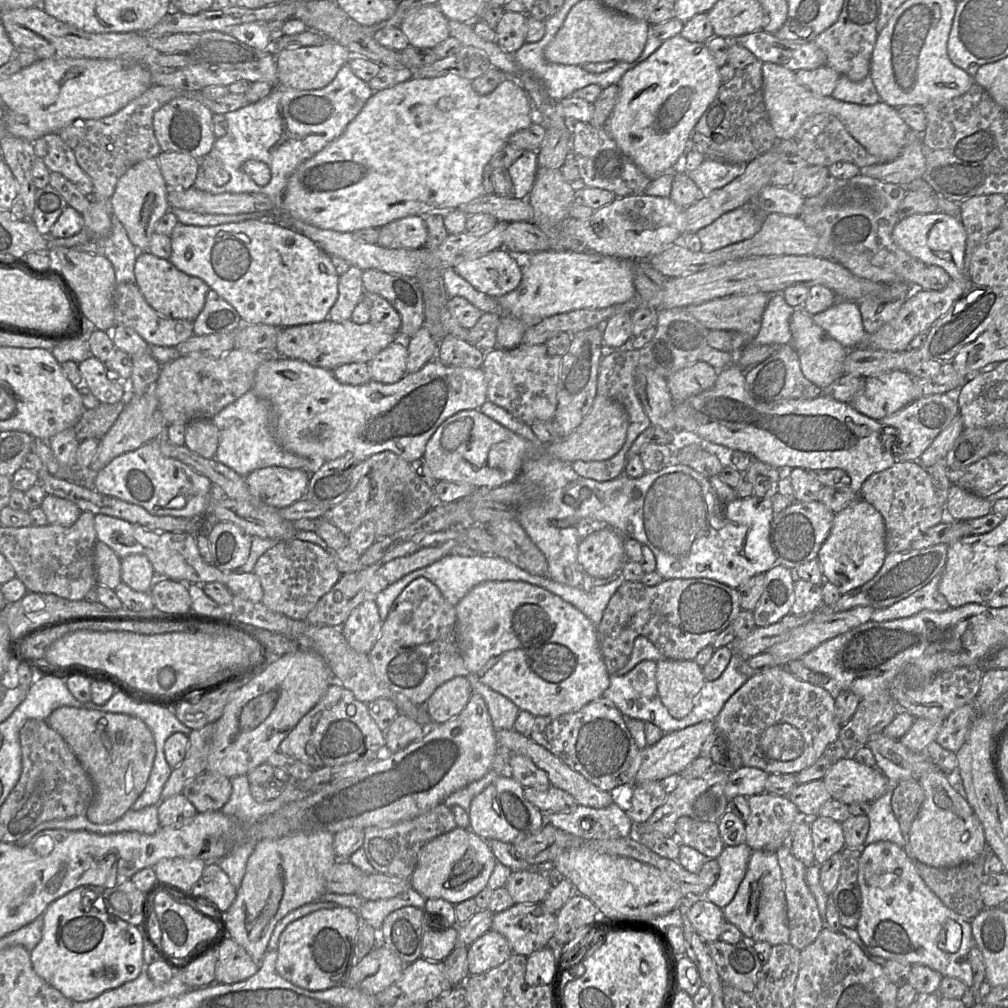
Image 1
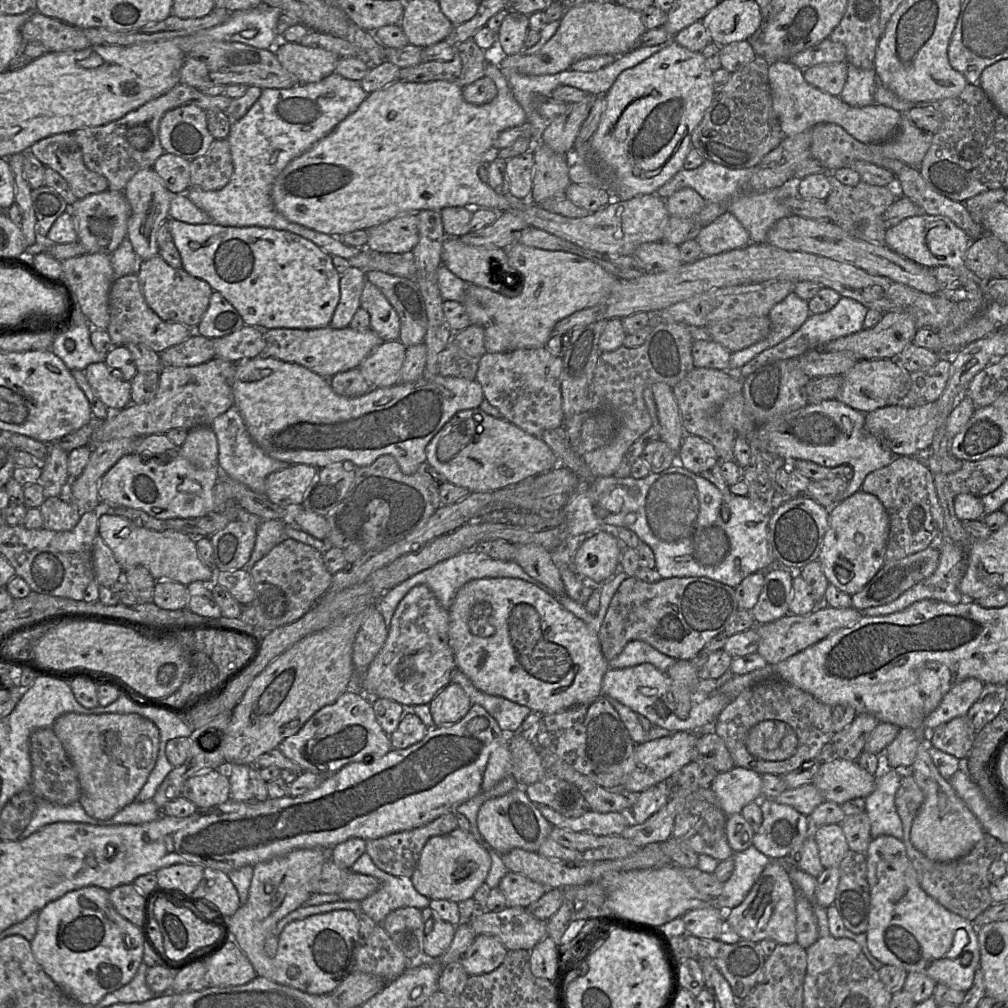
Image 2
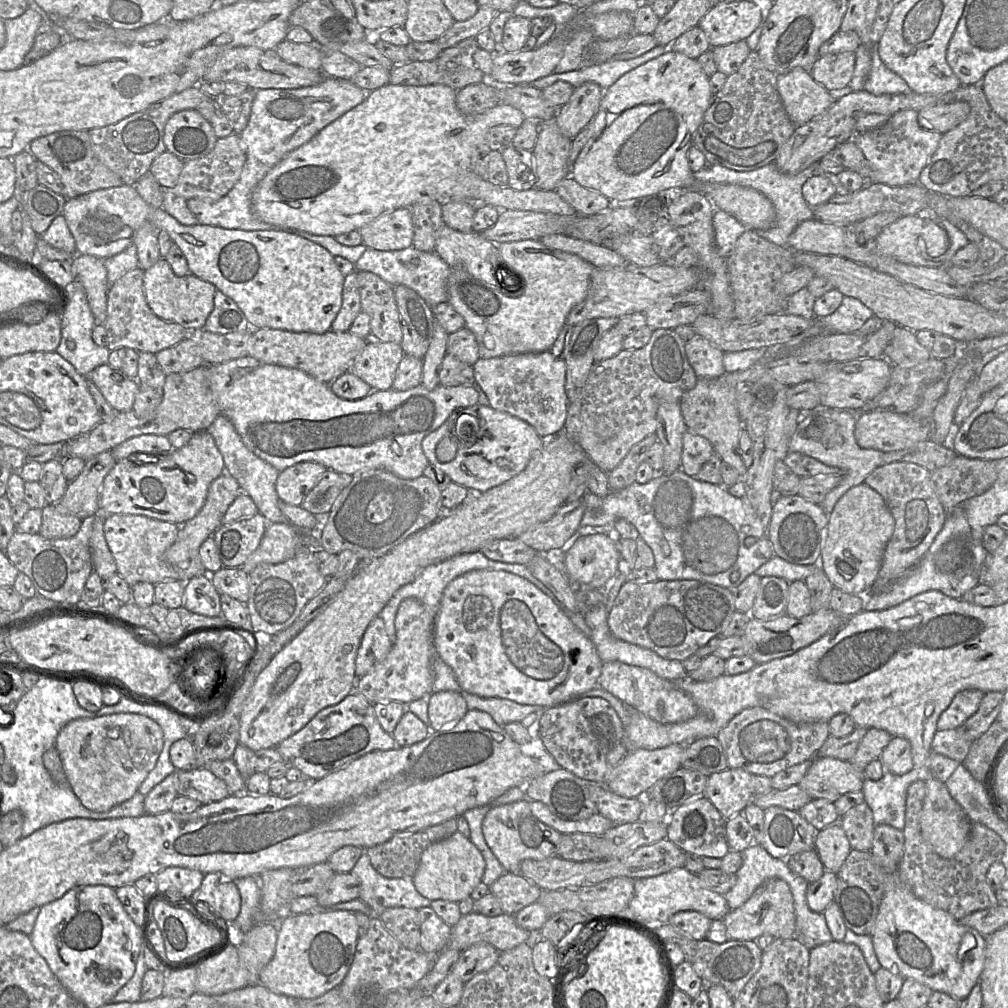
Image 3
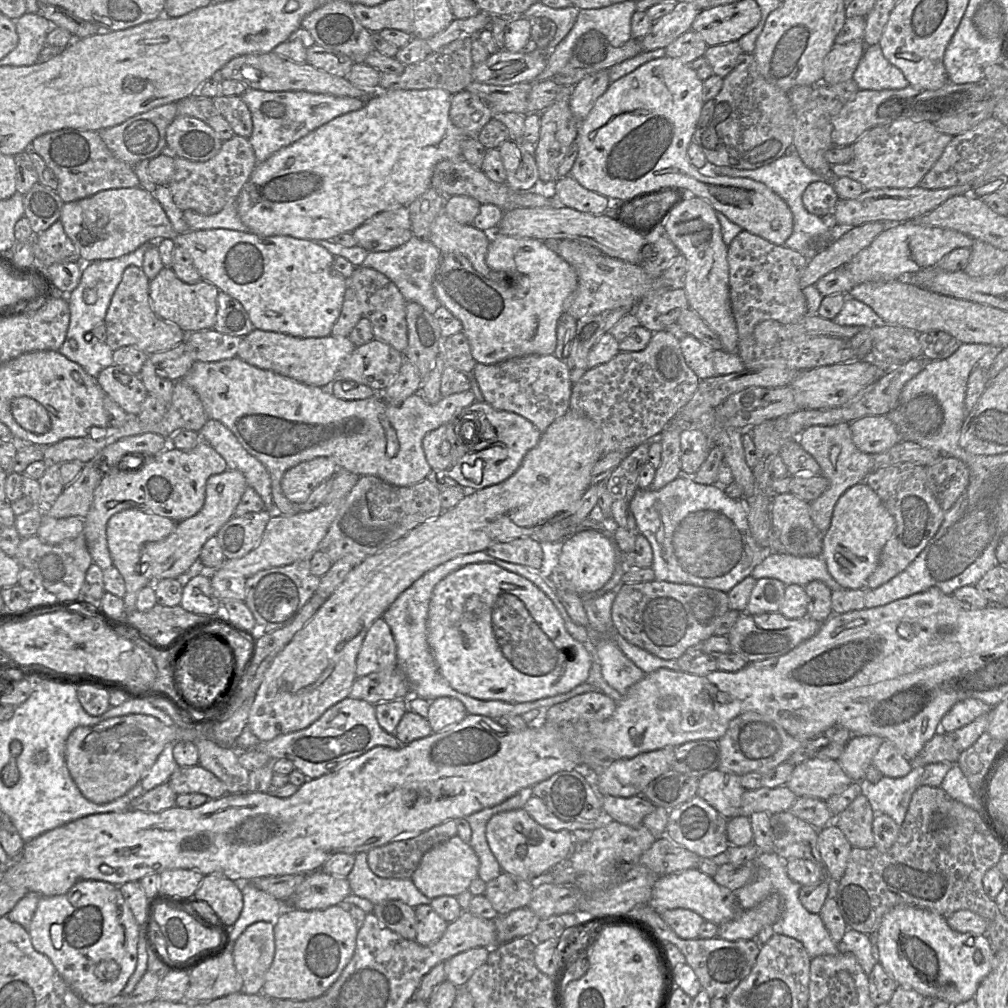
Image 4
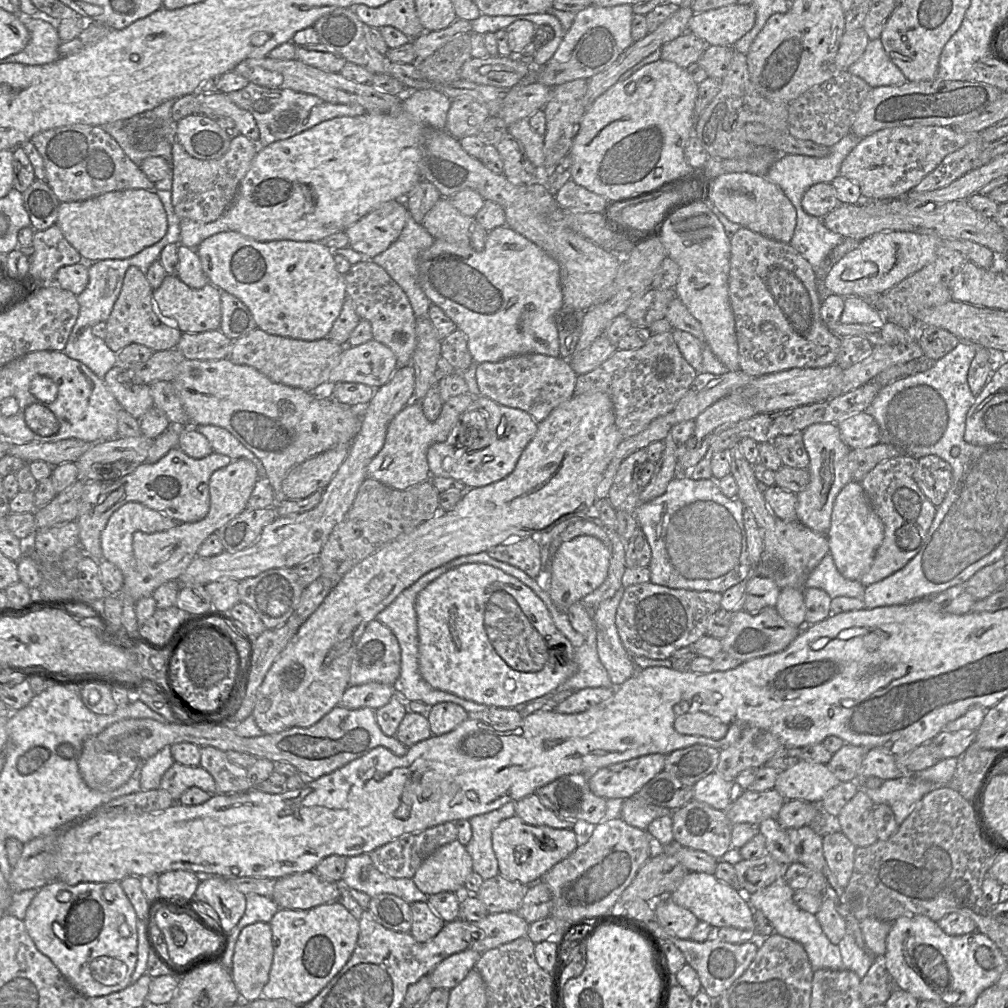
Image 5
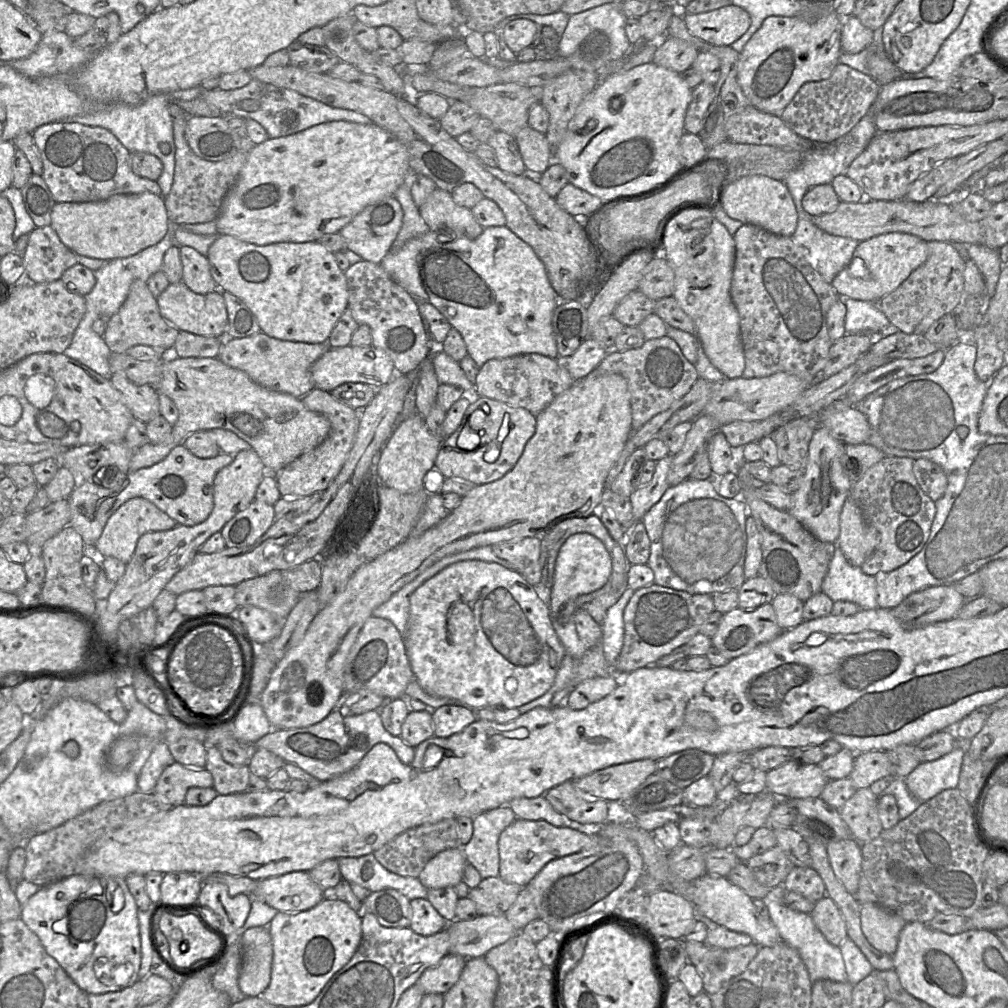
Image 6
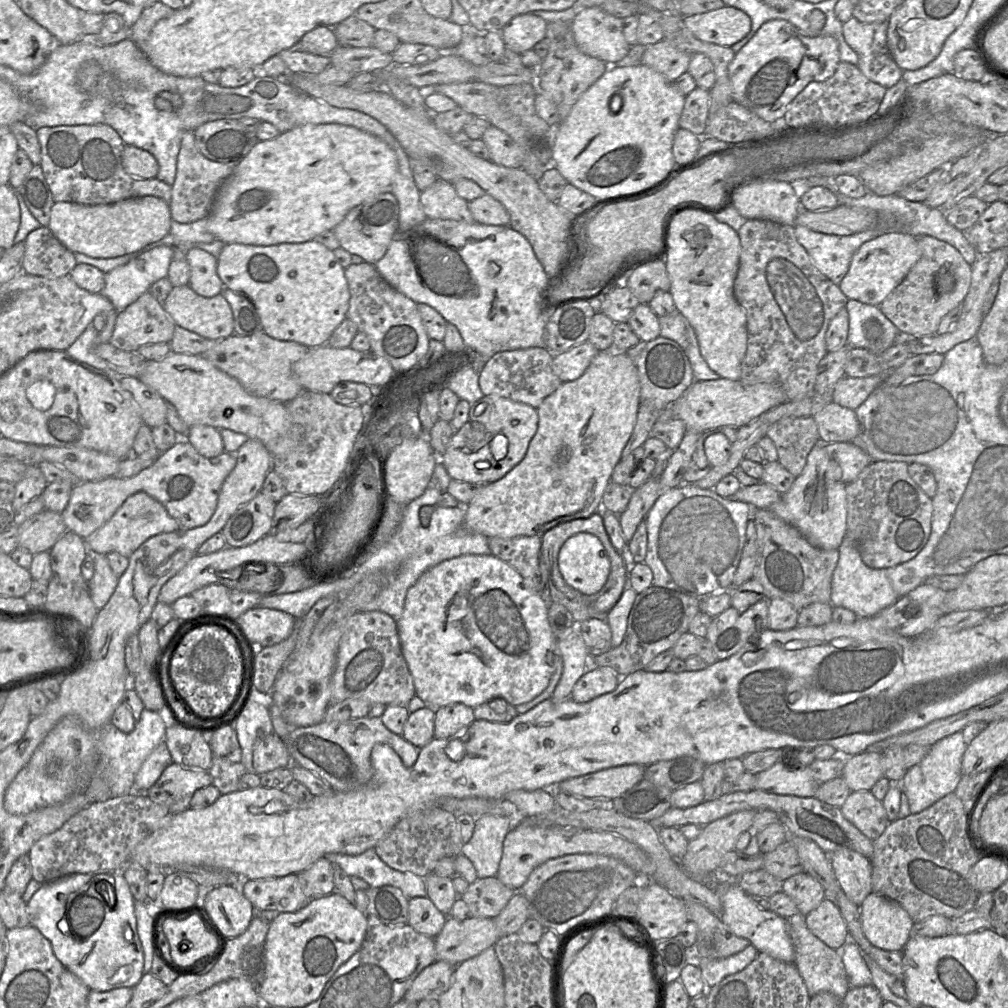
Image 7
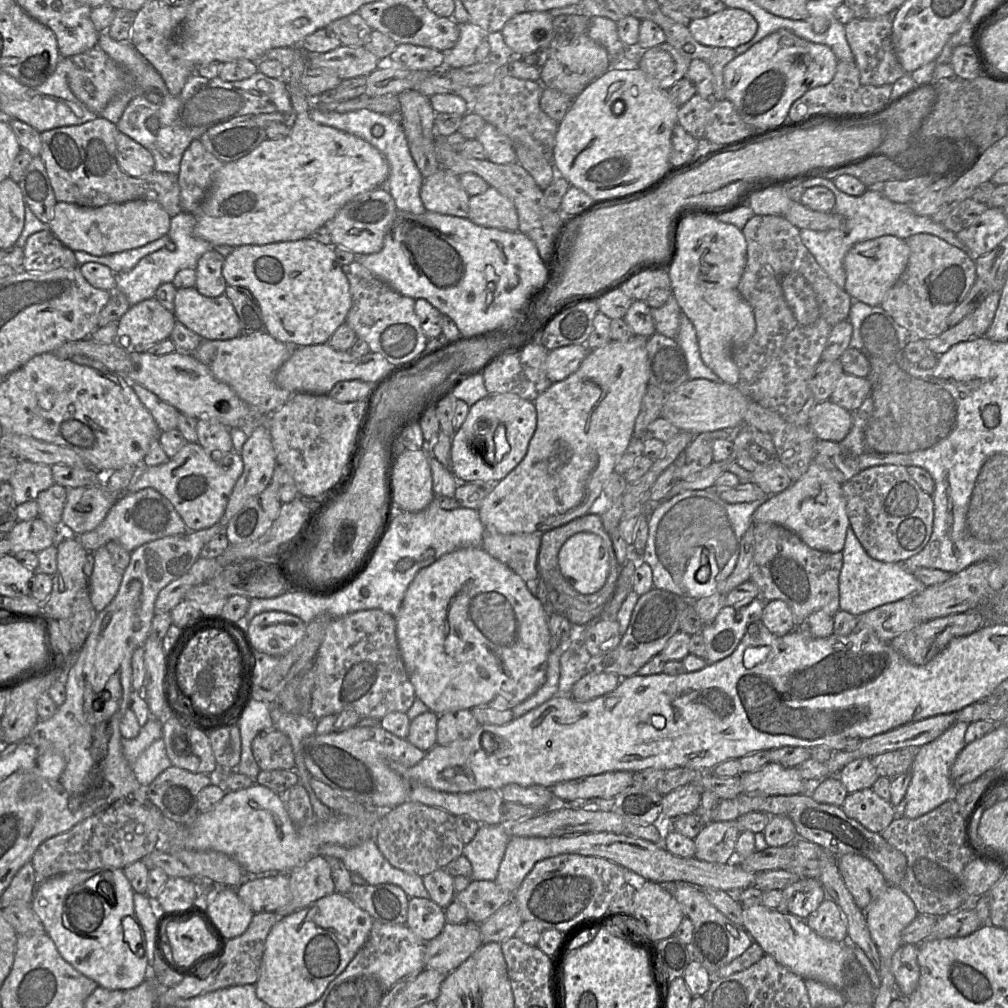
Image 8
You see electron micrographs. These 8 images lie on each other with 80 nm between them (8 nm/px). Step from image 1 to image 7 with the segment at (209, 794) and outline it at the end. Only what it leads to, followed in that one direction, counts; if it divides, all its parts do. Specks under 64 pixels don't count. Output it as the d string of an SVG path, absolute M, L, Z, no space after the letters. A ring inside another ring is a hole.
M173 762L147 791L147 795L155 803L167 807L170 814L178 814L190 808L196 790L211 784L212 777L208 771L187 769Z

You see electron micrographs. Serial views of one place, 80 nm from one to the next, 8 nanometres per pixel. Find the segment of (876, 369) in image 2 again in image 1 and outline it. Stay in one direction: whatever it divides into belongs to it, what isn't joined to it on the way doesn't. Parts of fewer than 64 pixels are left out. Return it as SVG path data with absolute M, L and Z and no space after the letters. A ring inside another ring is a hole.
M895 370L865 378L863 388L855 395L850 404L859 413L880 421L901 410L914 400L915 386L913 378L906 371Z

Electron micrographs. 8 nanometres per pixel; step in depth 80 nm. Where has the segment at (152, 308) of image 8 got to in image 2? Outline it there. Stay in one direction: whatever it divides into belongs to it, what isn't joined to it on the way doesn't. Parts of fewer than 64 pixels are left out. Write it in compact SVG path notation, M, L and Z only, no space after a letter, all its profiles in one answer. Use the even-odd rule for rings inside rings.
M137 274L114 279L109 291L110 321L107 332L113 346L143 344L158 354L186 340L192 329L179 322L162 320L146 303Z

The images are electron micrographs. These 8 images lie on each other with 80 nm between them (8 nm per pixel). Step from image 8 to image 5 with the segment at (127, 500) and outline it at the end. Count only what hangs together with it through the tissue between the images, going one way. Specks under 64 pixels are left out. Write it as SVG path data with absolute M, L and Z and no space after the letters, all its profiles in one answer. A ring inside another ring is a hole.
M128 502L113 512L101 534L103 556L107 561L117 566L124 577L128 577L133 573L133 569L135 568L134 534L136 532L153 534L166 531L176 526L177 523L182 522L176 522L165 514L152 510L141 503Z

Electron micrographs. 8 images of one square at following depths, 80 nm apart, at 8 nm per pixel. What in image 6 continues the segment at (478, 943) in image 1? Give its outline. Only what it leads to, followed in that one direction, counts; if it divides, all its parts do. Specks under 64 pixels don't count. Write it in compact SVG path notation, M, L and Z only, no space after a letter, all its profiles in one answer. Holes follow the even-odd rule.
M448 953L438 964L426 969L415 984L424 994L445 994L459 980L466 960L463 956Z

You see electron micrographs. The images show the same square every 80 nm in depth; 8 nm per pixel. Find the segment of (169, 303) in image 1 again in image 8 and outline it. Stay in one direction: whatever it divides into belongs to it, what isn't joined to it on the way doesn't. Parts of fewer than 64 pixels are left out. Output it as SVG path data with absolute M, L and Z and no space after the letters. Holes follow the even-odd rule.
M195 287L178 289L173 313L177 321L199 334L203 340L231 340L242 334L241 323L231 300L224 294L206 297Z

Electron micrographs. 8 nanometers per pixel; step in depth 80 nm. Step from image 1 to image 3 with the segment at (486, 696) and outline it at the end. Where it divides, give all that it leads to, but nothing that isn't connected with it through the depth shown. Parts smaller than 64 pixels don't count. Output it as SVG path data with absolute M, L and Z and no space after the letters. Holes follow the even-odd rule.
M464 690L461 695L466 700L468 710L480 710L488 713L502 727L511 722L521 722L530 713L544 712L547 709L544 706L519 704L504 698L485 698Z

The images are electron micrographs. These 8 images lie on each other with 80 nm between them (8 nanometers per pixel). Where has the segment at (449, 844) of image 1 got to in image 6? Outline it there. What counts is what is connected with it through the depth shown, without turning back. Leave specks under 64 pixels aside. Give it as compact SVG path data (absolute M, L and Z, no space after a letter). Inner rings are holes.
M462 847L446 849L427 862L418 879L427 889L454 887L462 881L466 864Z

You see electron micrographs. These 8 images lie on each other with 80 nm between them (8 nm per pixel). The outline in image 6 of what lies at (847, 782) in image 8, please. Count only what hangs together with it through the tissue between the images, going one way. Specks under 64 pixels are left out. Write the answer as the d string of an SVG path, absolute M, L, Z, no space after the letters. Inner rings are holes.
M875 750L856 754L849 777L857 789L869 788L881 778L892 778L887 752Z

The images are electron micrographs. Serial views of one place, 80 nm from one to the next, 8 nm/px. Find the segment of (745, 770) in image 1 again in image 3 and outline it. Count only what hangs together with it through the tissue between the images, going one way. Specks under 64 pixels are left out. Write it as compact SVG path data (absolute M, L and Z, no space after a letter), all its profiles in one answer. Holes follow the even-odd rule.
M727 768L708 777L704 795L728 820L742 813L754 797L752 774L742 769Z

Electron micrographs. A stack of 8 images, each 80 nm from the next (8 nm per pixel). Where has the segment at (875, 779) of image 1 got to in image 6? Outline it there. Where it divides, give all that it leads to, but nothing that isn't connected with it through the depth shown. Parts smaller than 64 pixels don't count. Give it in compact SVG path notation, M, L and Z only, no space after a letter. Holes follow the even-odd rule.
M791 759L767 772L766 790L779 799L819 797L828 782L818 765Z

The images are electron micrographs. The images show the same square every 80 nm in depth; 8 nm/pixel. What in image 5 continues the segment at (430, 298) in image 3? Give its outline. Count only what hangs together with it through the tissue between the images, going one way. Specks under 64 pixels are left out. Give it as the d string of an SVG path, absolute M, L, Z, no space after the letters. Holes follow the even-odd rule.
M408 211L408 218L404 229L402 230L398 239L392 243L387 250L368 259L364 254L355 251L351 247L331 249L334 254L339 254L345 257L351 265L358 262L370 260L381 266L390 275L390 277L403 289L407 295L409 302L413 308L416 318L429 317L428 311L432 304L425 292L421 288L418 281L418 263L419 257L423 251L430 248L434 243L433 236L426 230L426 228L410 216Z

